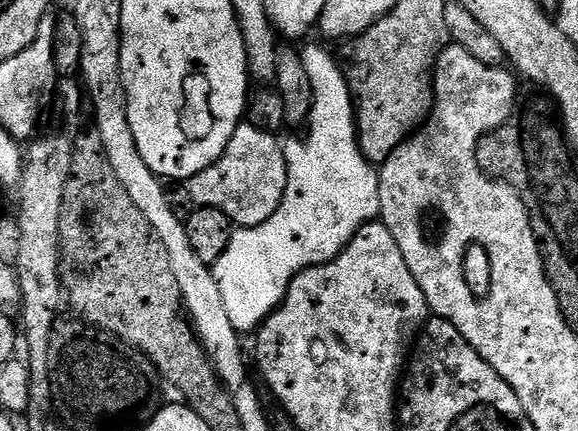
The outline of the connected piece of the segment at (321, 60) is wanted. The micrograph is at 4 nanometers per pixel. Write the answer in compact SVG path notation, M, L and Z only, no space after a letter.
M318 47L301 48L300 54L304 61L304 69L308 75L308 81L311 85L314 103L310 107L308 116L308 128L310 127L310 132L307 133L306 139L290 139L288 141L285 140L284 143L286 164L288 165L288 185L286 186L286 192L282 198L280 209L276 209L276 213L272 213L272 217L268 217L268 221L264 221L260 225L256 225L255 227L238 227L237 230L233 232L231 240L228 241L227 251L224 252L212 266L214 276L216 277L216 285L220 285L220 294L224 297L224 306L226 306L231 313L242 311L242 323L240 319L240 327L243 332L257 332L258 328L262 326L263 321L281 305L282 298L286 296L286 291L290 287L290 282L293 281L300 272L309 267L315 267L321 263L332 261L348 244L350 244L354 234L358 232L364 224L373 223L379 218L380 189L378 188L378 171L376 170L375 164L368 162L364 157L364 153L358 148L358 125L356 122L354 96L350 94L350 85L346 82L343 68L340 66L340 63L338 67L337 61L334 60L332 56L325 55Z

